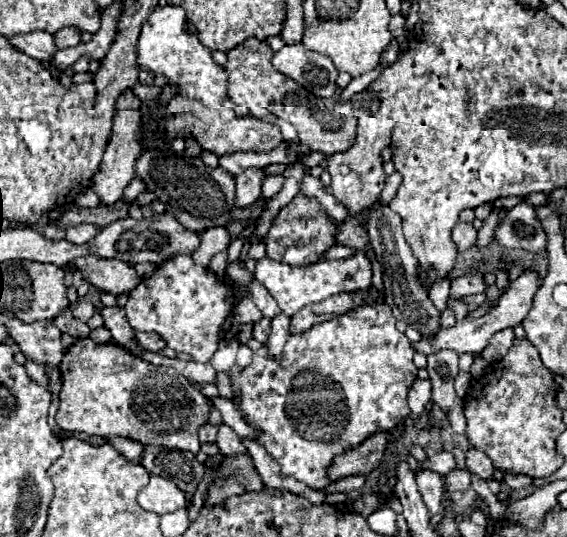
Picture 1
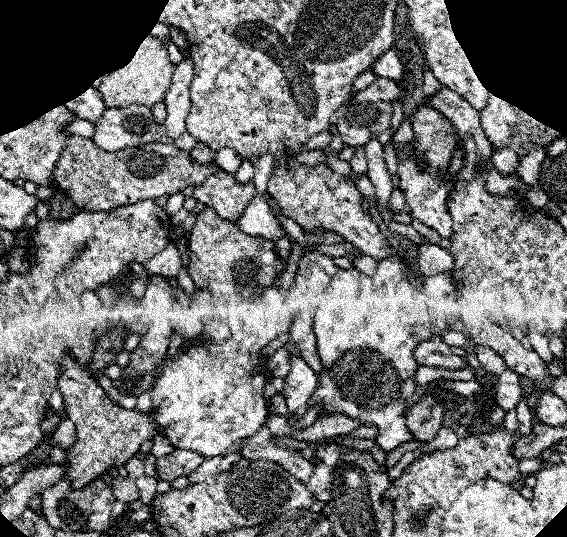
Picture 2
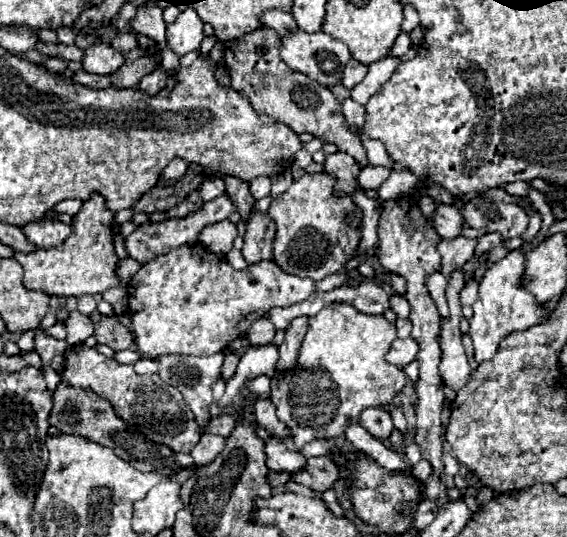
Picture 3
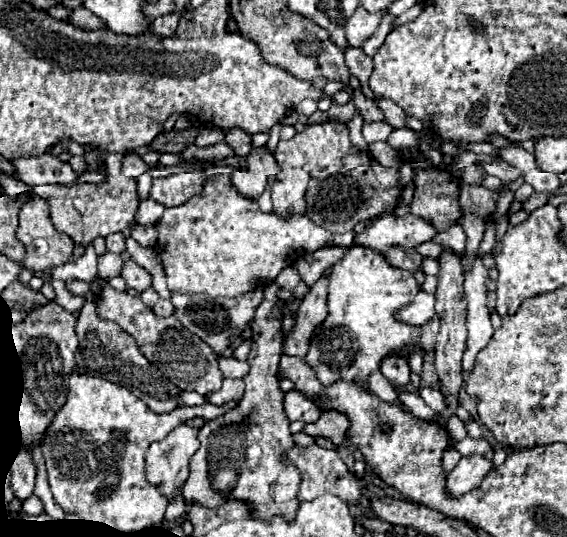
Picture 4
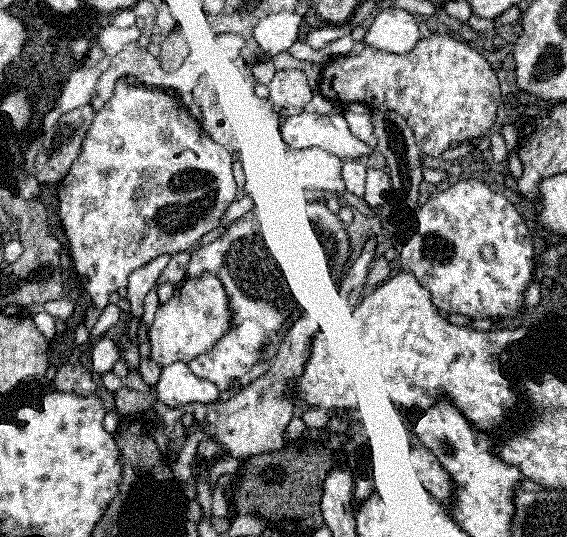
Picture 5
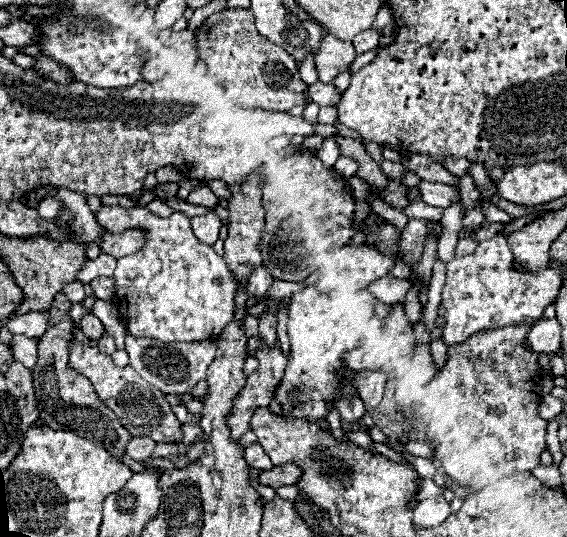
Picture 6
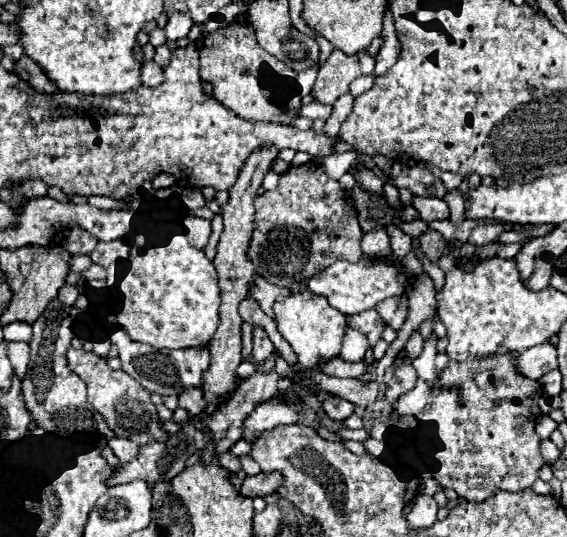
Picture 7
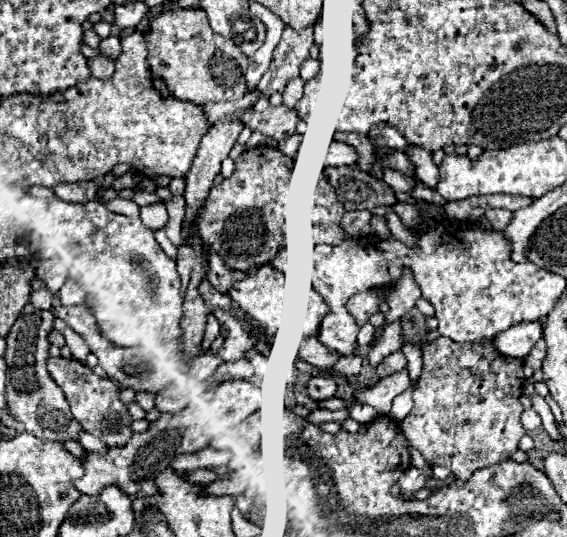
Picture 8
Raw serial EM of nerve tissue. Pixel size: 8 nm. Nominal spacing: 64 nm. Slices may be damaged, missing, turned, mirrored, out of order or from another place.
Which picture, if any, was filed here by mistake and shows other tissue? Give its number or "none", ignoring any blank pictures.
5

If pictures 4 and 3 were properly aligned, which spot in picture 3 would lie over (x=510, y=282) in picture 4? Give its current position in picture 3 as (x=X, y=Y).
(x=485, y=325)

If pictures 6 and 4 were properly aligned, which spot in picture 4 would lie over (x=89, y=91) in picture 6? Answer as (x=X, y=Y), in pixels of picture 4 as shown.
(x=107, y=42)

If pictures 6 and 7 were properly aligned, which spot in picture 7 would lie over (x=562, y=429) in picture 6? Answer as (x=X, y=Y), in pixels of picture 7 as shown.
(x=561, y=448)

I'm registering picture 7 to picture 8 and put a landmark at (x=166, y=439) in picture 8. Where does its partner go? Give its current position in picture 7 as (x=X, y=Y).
(x=188, y=441)

